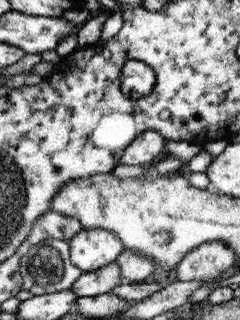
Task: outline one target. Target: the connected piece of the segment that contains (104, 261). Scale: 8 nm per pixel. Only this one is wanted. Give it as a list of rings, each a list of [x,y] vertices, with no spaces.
[[[80,229],[67,244],[68,261],[83,272],[94,271],[114,262],[124,248],[119,237],[105,229]]]

